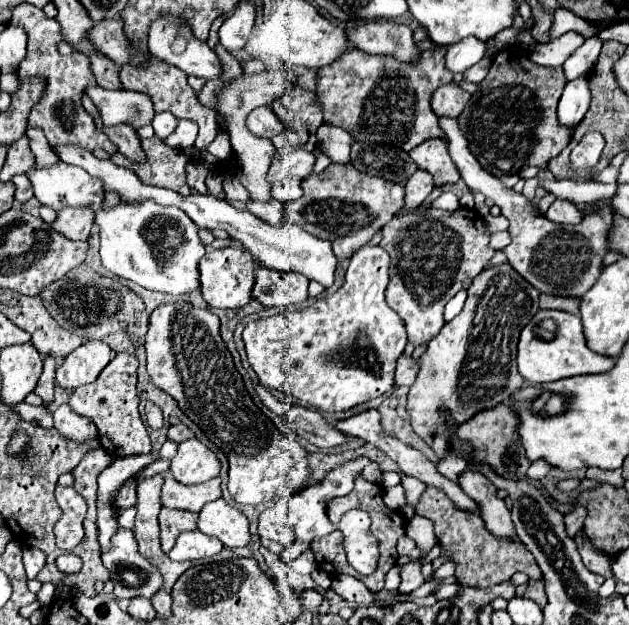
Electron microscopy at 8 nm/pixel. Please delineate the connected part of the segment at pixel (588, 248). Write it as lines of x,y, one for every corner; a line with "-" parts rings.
439,119
439,127
443,129
449,155
455,161
457,169
461,171
463,181
469,189
479,191
493,199
493,203
501,209
501,213
509,219
509,235
511,243
503,249
511,267
525,277
531,285
535,285
541,293
549,295
563,295
563,297
583,297
585,291
593,287
603,271
603,257
607,253
607,233
613,223
613,209
605,199
591,203
591,211
583,213
581,223
577,225
561,225
551,223
547,217
535,213
531,201
509,187
505,187
499,177
483,171
479,161
471,155
467,147
467,139
463,131
459,131
459,119

